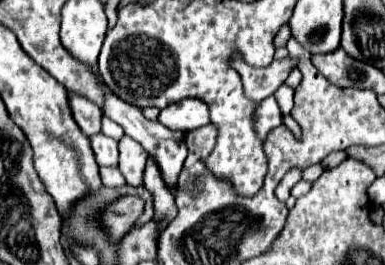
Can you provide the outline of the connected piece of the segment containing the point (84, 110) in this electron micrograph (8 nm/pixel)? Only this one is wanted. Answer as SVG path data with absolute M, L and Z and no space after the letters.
M68 94L68 96L70 96L70 108L72 108L72 114L74 114L74 120L80 126L80 130L86 136L98 134L100 128L102 128L100 108L94 102L90 102L88 98L82 98L78 94Z

